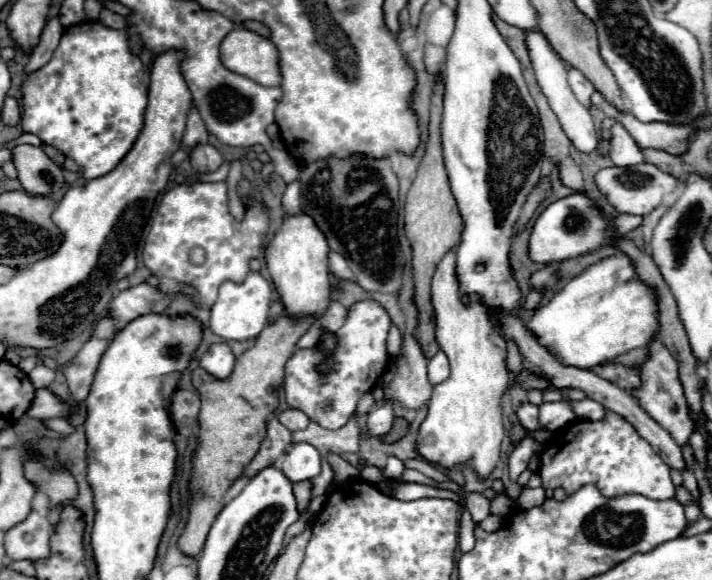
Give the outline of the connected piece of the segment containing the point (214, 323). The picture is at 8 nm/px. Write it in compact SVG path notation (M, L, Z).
M250 271L246 281L240 285L232 281L222 283L218 291L218 299L210 309L212 333L226 341L248 341L258 337L258 333L266 327L266 321L268 321L270 297L272 297L270 283L260 273L254 273L254 271Z

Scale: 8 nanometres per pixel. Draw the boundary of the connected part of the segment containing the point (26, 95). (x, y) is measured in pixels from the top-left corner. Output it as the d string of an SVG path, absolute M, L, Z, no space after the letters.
M84 21L70 27L60 39L52 59L30 73L22 83L22 129L26 133L38 135L44 143L60 149L66 157L80 165L84 179L96 179L110 173L120 159L132 149L142 125L144 109L148 103L148 83L150 71L132 53L128 43L128 33L124 29L108 29L100 21Z

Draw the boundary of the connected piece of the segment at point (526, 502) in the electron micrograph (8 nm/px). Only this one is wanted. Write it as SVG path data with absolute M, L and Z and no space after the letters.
M524 487L520 497L518 497L518 507L520 509L530 509L532 505L540 505L540 501L544 501L546 495L544 495L544 489L538 487L538 489L530 489L530 487Z

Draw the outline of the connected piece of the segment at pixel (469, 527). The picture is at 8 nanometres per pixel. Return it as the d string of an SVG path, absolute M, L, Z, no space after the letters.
M464 509L459 520L460 530L458 534L458 545L462 553L467 553L474 548L474 526L475 523L467 509Z

